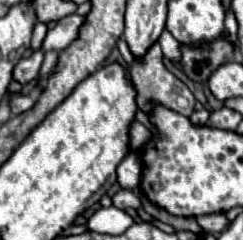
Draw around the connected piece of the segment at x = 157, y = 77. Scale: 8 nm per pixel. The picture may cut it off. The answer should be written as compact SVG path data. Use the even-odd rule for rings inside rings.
M155 42L147 52L145 56L139 56L139 58L133 58L133 64L129 68L129 74L131 74L131 80L133 84L137 86L137 106L145 112L145 114L151 114L155 106L165 106L173 112L179 112L183 116L191 116L193 114L193 108L195 108L195 98L191 94L191 90L173 74L165 68L163 64L163 54L161 54L161 46Z

